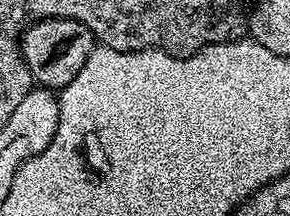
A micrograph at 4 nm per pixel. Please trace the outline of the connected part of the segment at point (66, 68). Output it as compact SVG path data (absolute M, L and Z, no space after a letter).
M44 18L29 26L20 43L22 60L29 77L42 88L61 88L68 85L84 68L88 56L96 49L94 33L71 18Z

